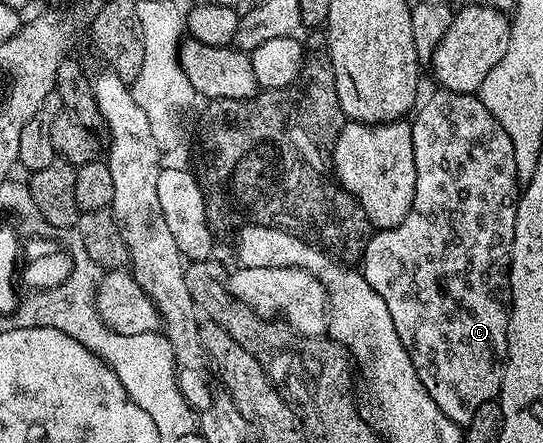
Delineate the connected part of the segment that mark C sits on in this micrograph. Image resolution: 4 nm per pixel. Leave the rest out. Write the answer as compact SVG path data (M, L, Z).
M437 93L417 107L410 122L412 152L416 160L416 196L412 200L412 208L408 216L404 216L404 220L396 224L396 228L371 233L360 259L360 269L368 284L372 284L372 288L376 288L384 304L388 304L392 324L396 324L396 332L404 348L410 353L410 359L416 368L416 376L420 376L420 384L424 384L428 396L432 396L432 400L436 402L440 412L448 416L448 420L469 424L474 421L474 414L480 408L480 404L495 401L502 392L502 367L506 365L510 323L510 249L514 243L520 183L516 176L516 152L512 152L510 130L502 127L505 125L482 103L481 97L474 94Z

